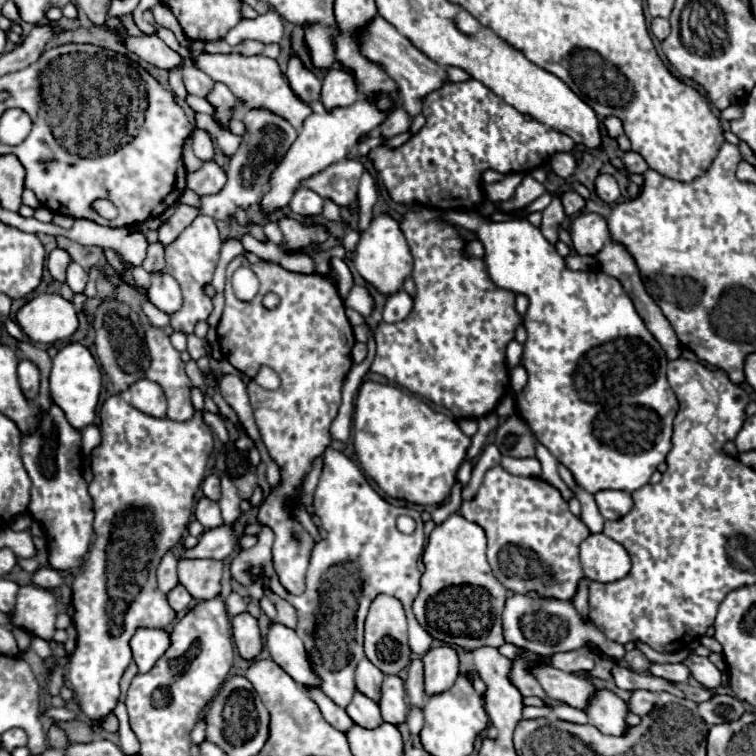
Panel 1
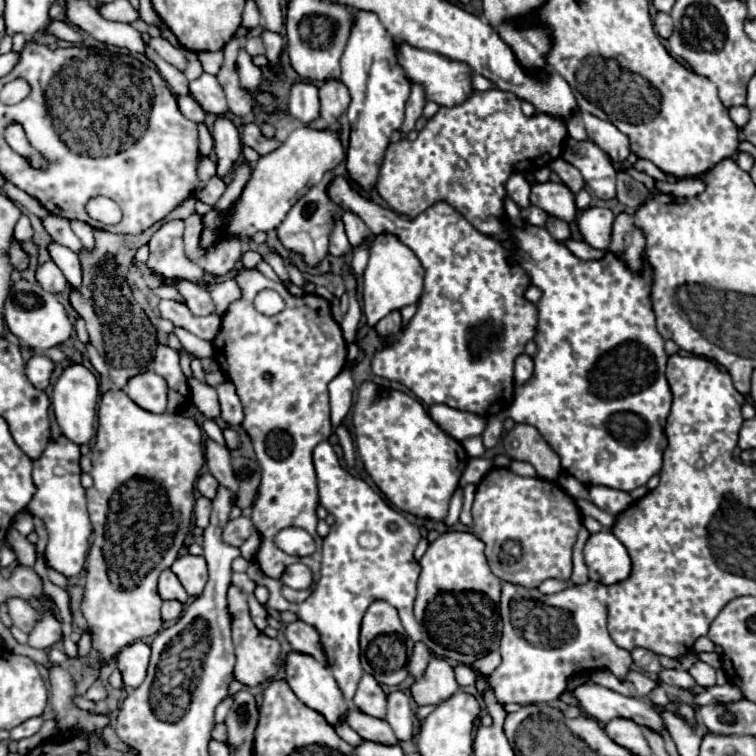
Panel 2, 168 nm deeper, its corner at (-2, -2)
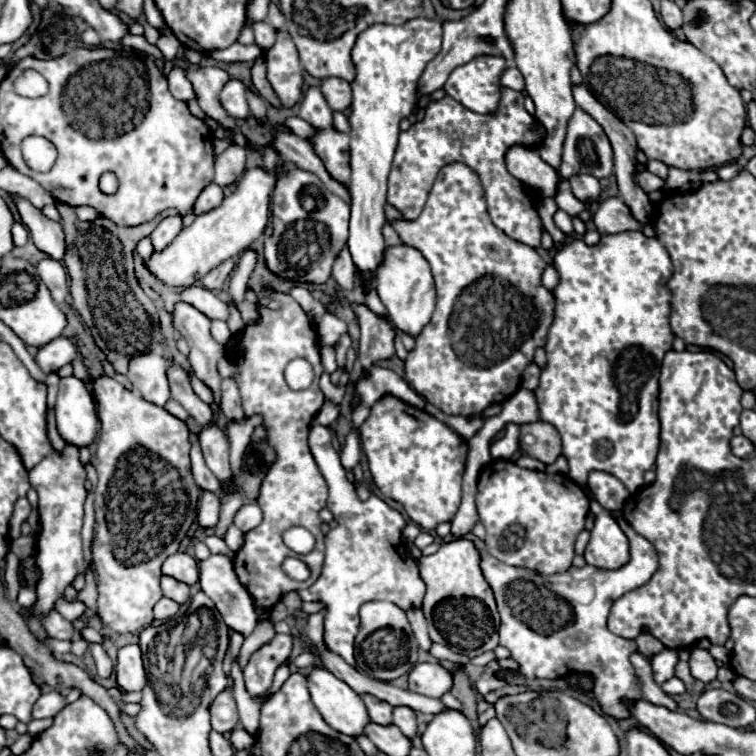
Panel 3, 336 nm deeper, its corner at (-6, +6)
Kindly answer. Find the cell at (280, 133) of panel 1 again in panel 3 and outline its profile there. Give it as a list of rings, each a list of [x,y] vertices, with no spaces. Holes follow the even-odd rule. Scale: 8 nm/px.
[[[227,259],[225,263],[221,263],[221,265],[217,265],[215,269],[211,269],[203,279],[201,279],[201,283],[207,287],[207,289],[221,289],[223,285],[225,285],[225,281],[227,281],[227,277],[229,277],[229,273],[233,271],[233,267],[235,267],[235,259]]]

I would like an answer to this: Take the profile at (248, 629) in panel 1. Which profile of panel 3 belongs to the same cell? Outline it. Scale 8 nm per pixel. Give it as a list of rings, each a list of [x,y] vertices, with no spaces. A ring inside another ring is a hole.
[[[275,635],[269,643],[259,647],[251,655],[251,659],[243,671],[245,687],[247,687],[251,697],[257,697],[271,687],[275,671],[291,655],[291,645],[293,645],[291,635]]]

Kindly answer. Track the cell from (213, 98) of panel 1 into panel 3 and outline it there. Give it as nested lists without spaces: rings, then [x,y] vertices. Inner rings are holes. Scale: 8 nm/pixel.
[[[231,141],[231,145],[219,157],[215,157],[215,179],[213,181],[221,187],[227,187],[243,171],[245,171],[245,149],[237,145],[235,141]]]

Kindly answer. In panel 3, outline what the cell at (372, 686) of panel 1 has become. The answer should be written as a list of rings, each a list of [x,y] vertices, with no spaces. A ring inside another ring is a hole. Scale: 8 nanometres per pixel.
[[[361,693],[361,699],[363,699],[363,703],[365,703],[367,711],[369,711],[371,721],[375,721],[379,725],[389,725],[391,723],[393,707],[387,701],[381,701],[381,699],[377,699],[371,693]]]

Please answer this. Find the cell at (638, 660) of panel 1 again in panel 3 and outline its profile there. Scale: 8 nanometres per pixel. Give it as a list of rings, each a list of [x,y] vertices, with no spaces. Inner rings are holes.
[[[641,633],[637,639],[635,639],[635,643],[637,643],[637,651],[641,653],[641,655],[645,655],[647,659],[651,659],[653,655],[657,655],[657,653],[661,653],[665,647],[663,647],[663,643],[659,641],[659,639],[655,639],[653,635],[649,635],[649,633]]]

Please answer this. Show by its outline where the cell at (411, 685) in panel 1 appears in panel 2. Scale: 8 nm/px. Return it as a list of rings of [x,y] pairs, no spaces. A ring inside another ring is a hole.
[[[417,641],[417,643],[413,645],[413,655],[411,655],[411,659],[409,659],[409,673],[411,673],[415,679],[419,679],[419,677],[425,673],[427,663],[429,663],[429,657],[431,657],[431,653],[429,653],[427,645],[425,645],[423,641]]]

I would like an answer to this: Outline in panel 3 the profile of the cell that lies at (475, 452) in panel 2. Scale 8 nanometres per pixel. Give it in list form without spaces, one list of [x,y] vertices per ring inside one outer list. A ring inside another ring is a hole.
[[[427,405],[425,411],[433,417],[437,417],[439,421],[443,421],[445,425],[449,425],[453,431],[457,431],[463,439],[471,439],[481,427],[483,427],[483,419],[465,419],[465,417],[453,417],[453,415],[445,415],[441,413],[441,409],[437,409],[435,405]]]

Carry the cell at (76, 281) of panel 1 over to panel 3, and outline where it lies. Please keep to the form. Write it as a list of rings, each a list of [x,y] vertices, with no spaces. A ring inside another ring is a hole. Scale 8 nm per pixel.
[[[15,197],[15,199],[17,199],[17,209],[21,213],[21,219],[23,219],[25,227],[29,229],[35,245],[43,253],[47,253],[49,257],[61,261],[65,257],[65,251],[67,251],[65,233],[63,233],[61,223],[47,219],[41,213],[41,209],[33,207],[29,201],[25,201],[21,197]]]

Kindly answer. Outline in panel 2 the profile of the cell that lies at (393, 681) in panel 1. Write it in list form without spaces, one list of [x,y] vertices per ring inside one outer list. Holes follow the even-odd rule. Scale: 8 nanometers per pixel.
[[[395,691],[387,697],[387,717],[399,741],[409,741],[413,737],[413,713],[409,707],[409,697],[401,691]]]

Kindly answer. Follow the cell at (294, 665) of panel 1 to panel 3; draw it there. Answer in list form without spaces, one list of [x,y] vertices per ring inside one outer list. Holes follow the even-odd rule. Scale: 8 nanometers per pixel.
[[[313,667],[307,675],[309,693],[323,719],[337,731],[357,737],[369,723],[361,697],[325,667]]]

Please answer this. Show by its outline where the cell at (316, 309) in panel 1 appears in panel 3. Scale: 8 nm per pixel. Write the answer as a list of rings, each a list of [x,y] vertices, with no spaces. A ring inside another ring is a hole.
[[[267,285],[261,287],[259,295],[267,299],[277,299],[281,307],[273,311],[265,305],[259,305],[259,319],[251,325],[245,325],[245,329],[233,337],[235,349],[229,349],[229,357],[235,367],[233,379],[241,389],[245,417],[247,419],[253,415],[263,417],[263,427],[267,429],[267,443],[275,449],[277,459],[269,467],[261,485],[261,493],[257,497],[257,505],[263,511],[263,521],[261,525],[257,525],[245,535],[245,545],[235,555],[233,565],[239,581],[247,587],[251,597],[259,601],[265,607],[265,611],[269,611],[281,599],[283,593],[289,593],[295,589],[307,589],[309,585],[313,585],[321,575],[321,567],[325,559],[319,511],[327,503],[327,483],[307,445],[311,423],[319,413],[321,405],[325,403],[325,395],[319,389],[319,379],[325,369],[319,353],[317,325],[313,319],[309,319],[303,307],[291,295],[273,291]],[[297,357],[307,359],[315,371],[315,381],[311,383],[309,389],[303,389],[303,391],[289,389],[283,377],[285,365]],[[293,525],[303,525],[305,529],[311,529],[311,533],[315,535],[317,545],[311,553],[295,555],[291,553],[291,549],[285,547],[281,535],[285,529]],[[291,555],[303,559],[311,567],[311,577],[307,581],[303,583],[293,581],[285,577],[285,573],[281,571],[283,559]]]

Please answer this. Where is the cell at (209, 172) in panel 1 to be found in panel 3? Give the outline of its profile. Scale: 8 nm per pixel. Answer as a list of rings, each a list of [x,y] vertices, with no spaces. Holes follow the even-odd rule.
[[[215,183],[207,185],[207,187],[201,191],[201,195],[197,197],[193,213],[205,213],[205,211],[209,211],[209,209],[215,209],[217,205],[221,205],[223,197],[225,197],[225,195],[223,195],[223,189],[221,189],[219,185],[215,185]]]

